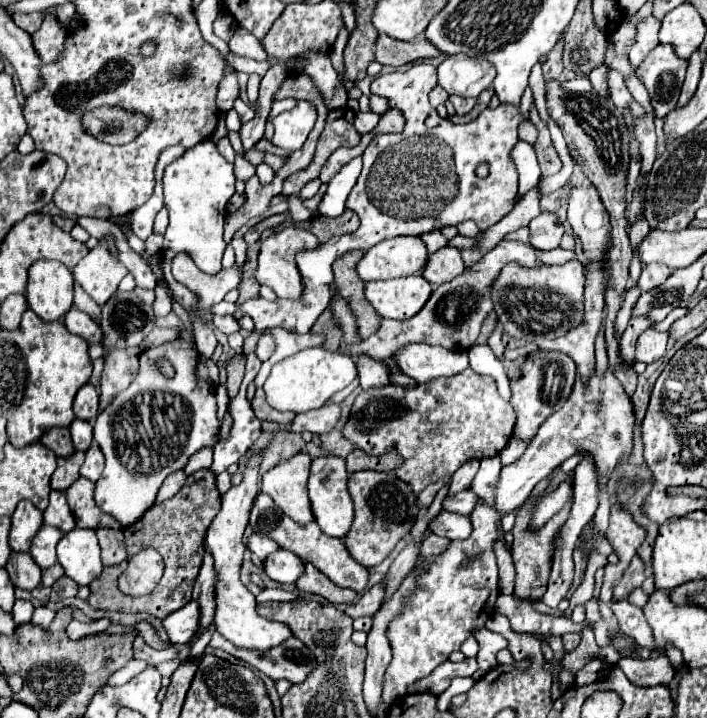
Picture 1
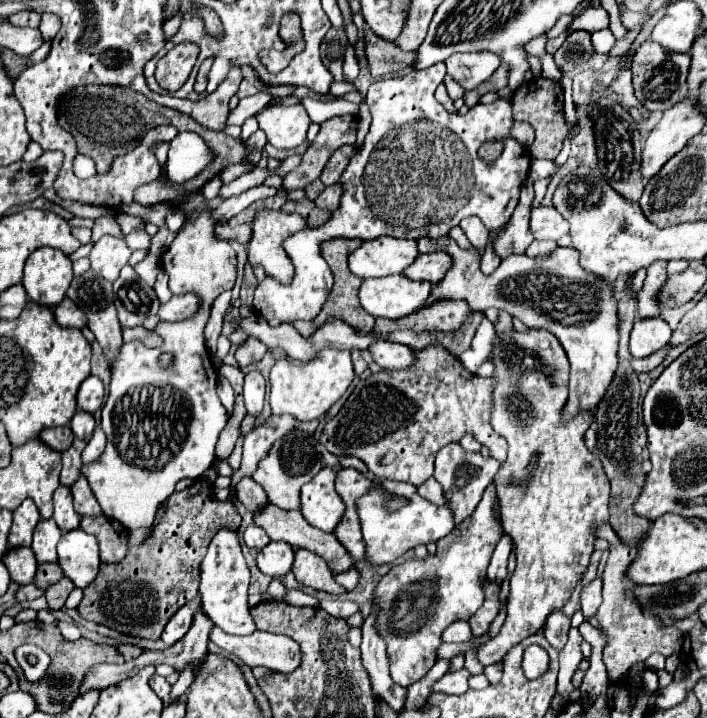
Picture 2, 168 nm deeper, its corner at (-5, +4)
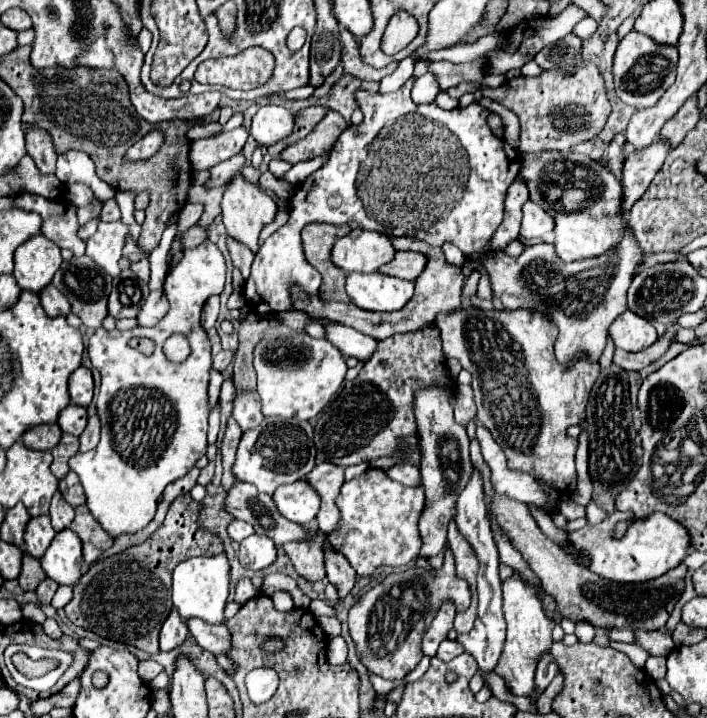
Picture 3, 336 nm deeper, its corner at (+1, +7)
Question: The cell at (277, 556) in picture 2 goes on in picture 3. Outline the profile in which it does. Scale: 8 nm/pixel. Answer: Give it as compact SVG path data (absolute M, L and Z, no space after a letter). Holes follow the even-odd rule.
M252 534L240 544L238 558L246 570L258 572L274 564L274 560L278 558L278 548L274 546L274 542L270 542L268 536Z

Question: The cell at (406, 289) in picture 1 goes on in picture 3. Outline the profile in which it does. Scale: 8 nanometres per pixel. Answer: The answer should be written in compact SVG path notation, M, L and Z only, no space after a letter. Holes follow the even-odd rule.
M380 272L348 274L346 292L358 308L376 312L394 312L406 306L414 294L414 282L398 280Z

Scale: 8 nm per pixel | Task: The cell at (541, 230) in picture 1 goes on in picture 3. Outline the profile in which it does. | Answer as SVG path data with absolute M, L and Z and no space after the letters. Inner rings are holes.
M526 202L522 206L522 212L524 220L520 234L524 238L542 238L554 230L554 218L550 218L550 214L546 214L546 210L542 210L538 204Z

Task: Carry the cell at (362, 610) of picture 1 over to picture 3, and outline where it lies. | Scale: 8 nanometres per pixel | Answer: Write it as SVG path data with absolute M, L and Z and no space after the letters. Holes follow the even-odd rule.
M312 600L310 612L314 616L330 616L330 614L334 614L334 608L326 600Z

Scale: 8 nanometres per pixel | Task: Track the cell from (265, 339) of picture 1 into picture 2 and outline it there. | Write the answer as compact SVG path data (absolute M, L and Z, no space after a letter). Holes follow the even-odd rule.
M248 337L248 339L236 349L234 357L236 357L236 361L238 361L240 367L246 367L246 365L256 363L258 359L262 359L264 353L266 353L266 349L268 349L268 347L266 347L262 341L258 341L258 339L254 339L254 337Z

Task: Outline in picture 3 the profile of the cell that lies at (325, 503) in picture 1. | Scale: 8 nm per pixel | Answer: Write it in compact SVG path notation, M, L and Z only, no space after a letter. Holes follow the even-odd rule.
M298 480L294 484L280 486L274 492L272 500L276 502L284 518L296 524L302 524L302 526L314 524L318 506L320 506L320 498L318 494L314 494L314 488L306 480Z

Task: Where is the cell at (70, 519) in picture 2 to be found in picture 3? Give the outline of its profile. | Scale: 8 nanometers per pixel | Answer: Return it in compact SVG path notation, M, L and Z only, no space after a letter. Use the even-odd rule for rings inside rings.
M56 492L52 496L52 504L50 504L50 518L52 518L52 526L54 530L64 530L70 526L70 522L74 520L74 508L62 498L60 492Z

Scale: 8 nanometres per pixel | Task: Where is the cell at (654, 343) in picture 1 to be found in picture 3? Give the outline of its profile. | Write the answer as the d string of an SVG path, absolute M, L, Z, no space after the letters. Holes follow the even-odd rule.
M630 310L616 318L616 322L610 326L610 336L616 348L622 348L626 352L640 352L658 340L656 328L646 318Z

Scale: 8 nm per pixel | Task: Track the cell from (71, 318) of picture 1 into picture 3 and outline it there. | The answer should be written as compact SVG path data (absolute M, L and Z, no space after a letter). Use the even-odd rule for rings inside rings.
M46 286L40 292L40 304L46 310L46 314L50 316L68 316L70 314L70 302L54 286Z

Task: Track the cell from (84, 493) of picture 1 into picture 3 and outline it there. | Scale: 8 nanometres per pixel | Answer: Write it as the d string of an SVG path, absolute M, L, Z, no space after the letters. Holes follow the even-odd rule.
M68 472L66 478L60 480L58 484L58 490L62 492L62 496L66 498L68 504L72 506L80 506L80 504L86 504L86 496L84 496L84 490L82 490L82 484L78 480L78 476L74 472Z

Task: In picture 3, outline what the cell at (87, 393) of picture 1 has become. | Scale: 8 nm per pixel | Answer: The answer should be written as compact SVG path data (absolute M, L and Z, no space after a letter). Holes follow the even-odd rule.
M80 366L80 368L70 376L68 388L70 388L72 404L78 404L78 406L88 408L88 406L90 406L88 402L92 402L92 390L94 390L92 372L90 372L88 368Z

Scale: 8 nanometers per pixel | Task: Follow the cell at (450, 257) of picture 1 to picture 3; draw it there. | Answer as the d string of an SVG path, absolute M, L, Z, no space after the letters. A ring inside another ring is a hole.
M398 252L392 262L380 268L380 272L404 280L416 280L426 268L426 256L420 252Z

